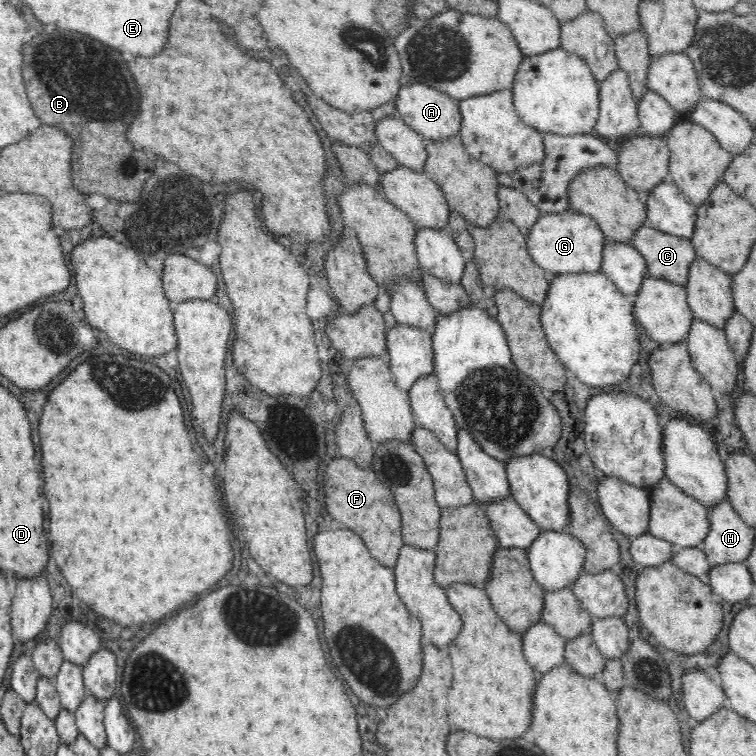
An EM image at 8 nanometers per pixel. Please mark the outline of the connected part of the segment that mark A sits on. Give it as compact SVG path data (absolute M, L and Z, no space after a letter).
M412 83L410 86L401 86L394 98L397 108L396 115L418 134L432 140L440 140L458 134L461 113L457 102L456 99L446 95L445 92L416 83Z

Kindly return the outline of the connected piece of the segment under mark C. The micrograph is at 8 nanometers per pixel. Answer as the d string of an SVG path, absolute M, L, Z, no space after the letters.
M644 224L632 234L630 244L638 249L646 259L647 275L672 281L674 284L685 287L685 282L688 280L689 265L698 257L690 239L669 235L656 230L649 224Z

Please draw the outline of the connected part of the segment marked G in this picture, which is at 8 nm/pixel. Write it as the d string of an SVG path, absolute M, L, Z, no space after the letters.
M566 210L560 213L541 213L525 236L525 250L533 262L549 275L600 272L602 250L606 242L604 233L593 218L576 210Z

